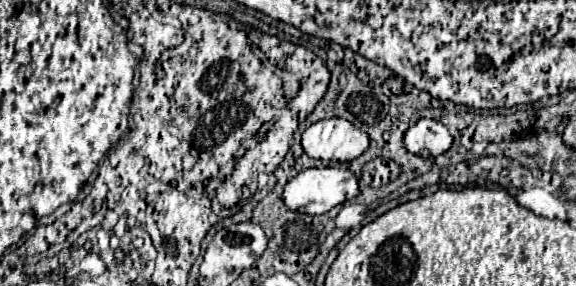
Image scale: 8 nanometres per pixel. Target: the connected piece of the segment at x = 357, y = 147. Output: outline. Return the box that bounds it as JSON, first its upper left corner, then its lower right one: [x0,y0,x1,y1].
[302,118,368,164]

